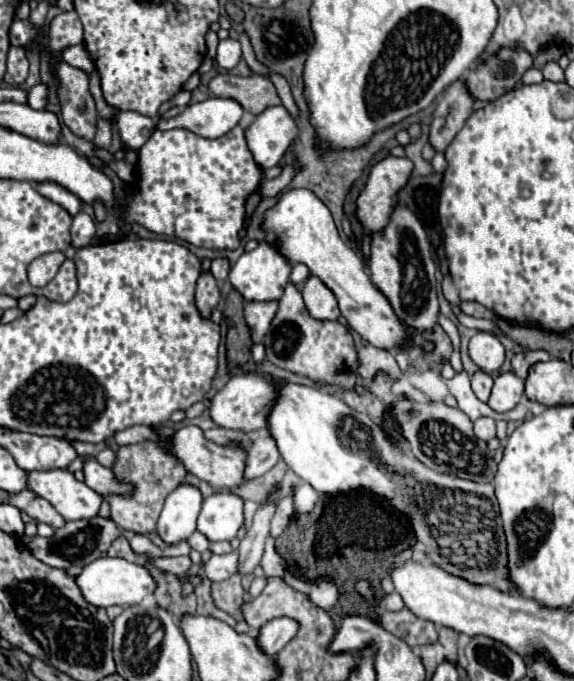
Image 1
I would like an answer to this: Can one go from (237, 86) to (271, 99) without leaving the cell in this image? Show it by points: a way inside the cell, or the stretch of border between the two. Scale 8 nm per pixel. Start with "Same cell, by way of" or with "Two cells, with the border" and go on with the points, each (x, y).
Same cell, by way of (254, 89)

